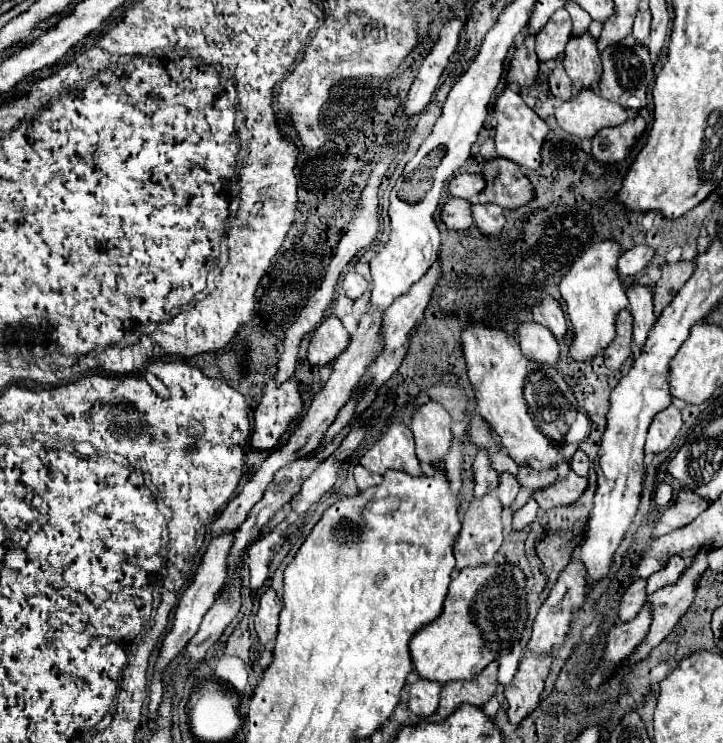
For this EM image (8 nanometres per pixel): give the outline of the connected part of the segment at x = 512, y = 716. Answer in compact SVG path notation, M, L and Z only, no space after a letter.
M525 653L521 657L519 669L513 681L505 687L505 697L509 703L507 715L513 725L519 725L525 715L529 715L537 705L551 667L551 655Z

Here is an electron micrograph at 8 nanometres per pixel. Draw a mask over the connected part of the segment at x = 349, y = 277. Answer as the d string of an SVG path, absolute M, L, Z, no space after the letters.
M349 271L349 273L345 273L341 287L349 299L357 299L359 295L363 295L367 291L367 281L359 273Z

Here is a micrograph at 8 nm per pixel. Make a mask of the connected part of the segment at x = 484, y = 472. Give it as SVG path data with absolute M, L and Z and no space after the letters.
M477 455L475 463L473 463L473 473L475 473L475 497L483 497L487 493L491 493L497 487L497 471L493 471L493 467L489 467L489 459L485 459L485 455Z

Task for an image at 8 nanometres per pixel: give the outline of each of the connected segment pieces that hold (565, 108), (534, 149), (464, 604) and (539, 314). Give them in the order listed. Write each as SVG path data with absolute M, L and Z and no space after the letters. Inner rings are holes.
M583 87L555 109L557 123L573 137L591 139L601 127L617 127L627 119L625 109L603 99L597 91Z
M505 89L495 105L493 105L493 115L495 115L495 133L493 133L493 141L495 141L495 149L499 157L505 157L509 161L515 161L517 165L525 167L525 169L535 169L539 163L539 151L543 145L543 139L549 131L549 127L545 125L545 121L525 105L525 101L521 99L519 91L515 89Z
M511 565L465 567L449 583L441 615L427 627L421 627L409 641L413 671L421 679L437 681L441 685L475 679L505 647L511 647L513 641L521 639L525 621L525 575L521 569ZM509 605L513 605L513 615Z
M543 297L539 305L533 305L533 321L549 327L557 339L563 339L567 333L567 323L563 317L563 311L559 307L559 301L553 297Z

